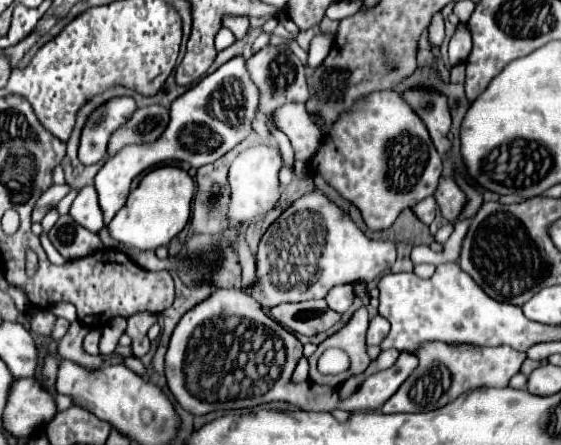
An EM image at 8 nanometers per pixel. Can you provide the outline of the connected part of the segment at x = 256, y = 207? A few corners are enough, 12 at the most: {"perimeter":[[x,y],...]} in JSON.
{"perimeter":[[255,145],[229,169],[231,225],[271,213],[281,155]]}

